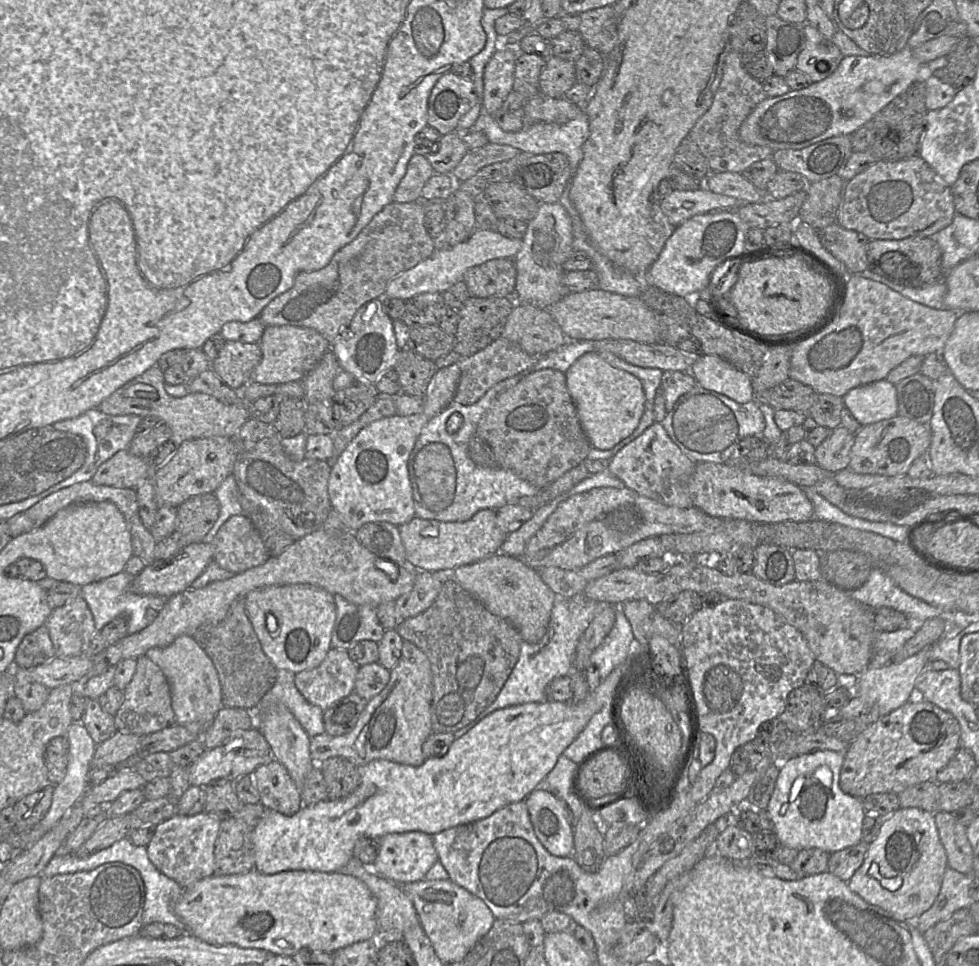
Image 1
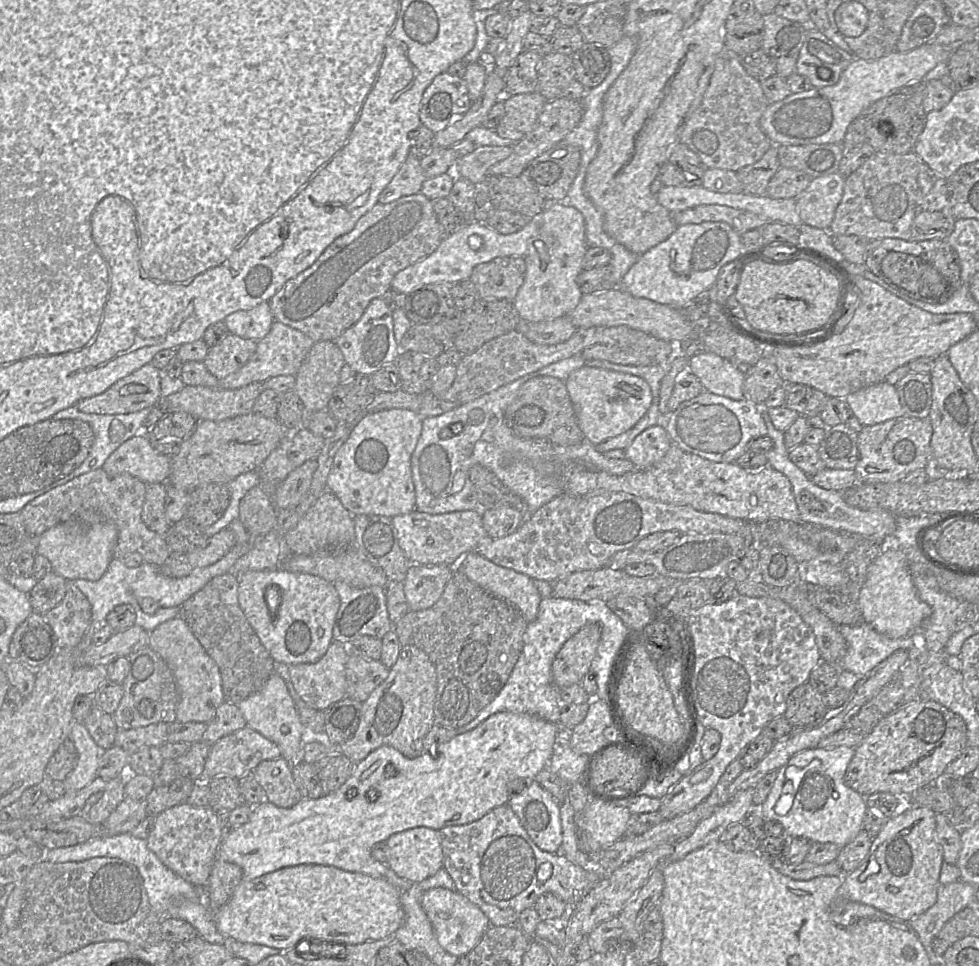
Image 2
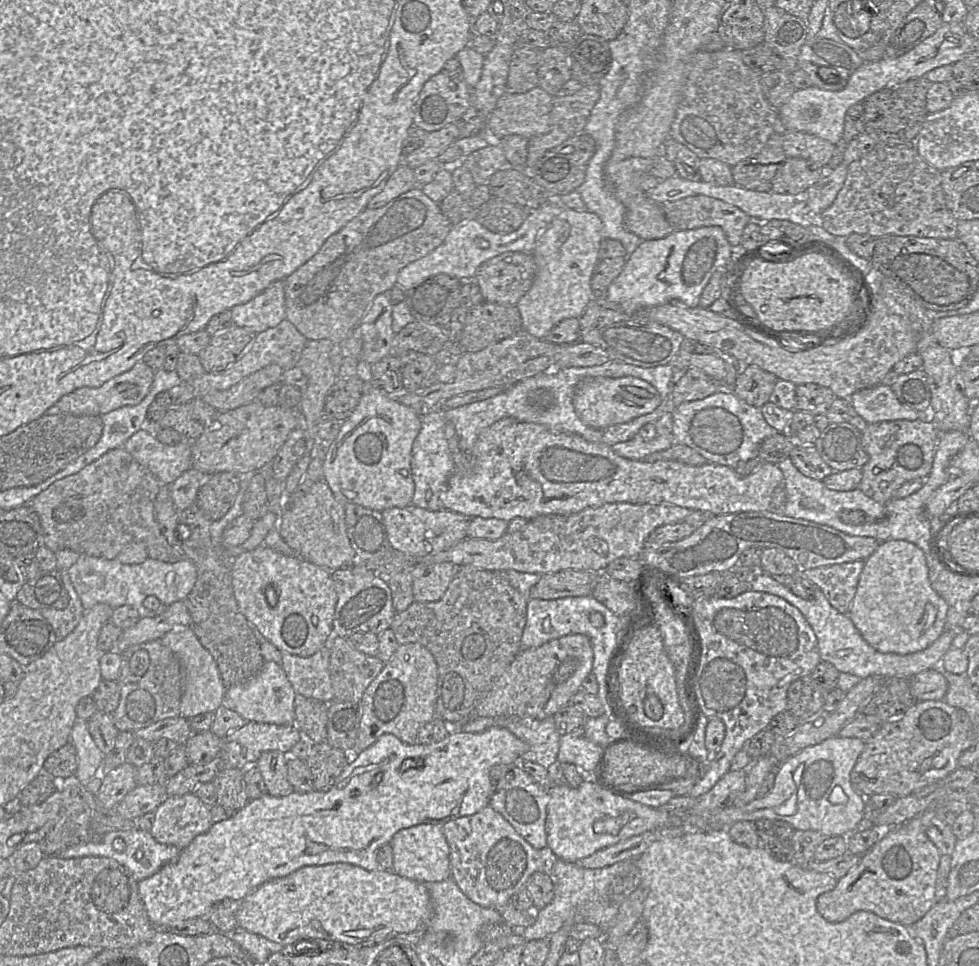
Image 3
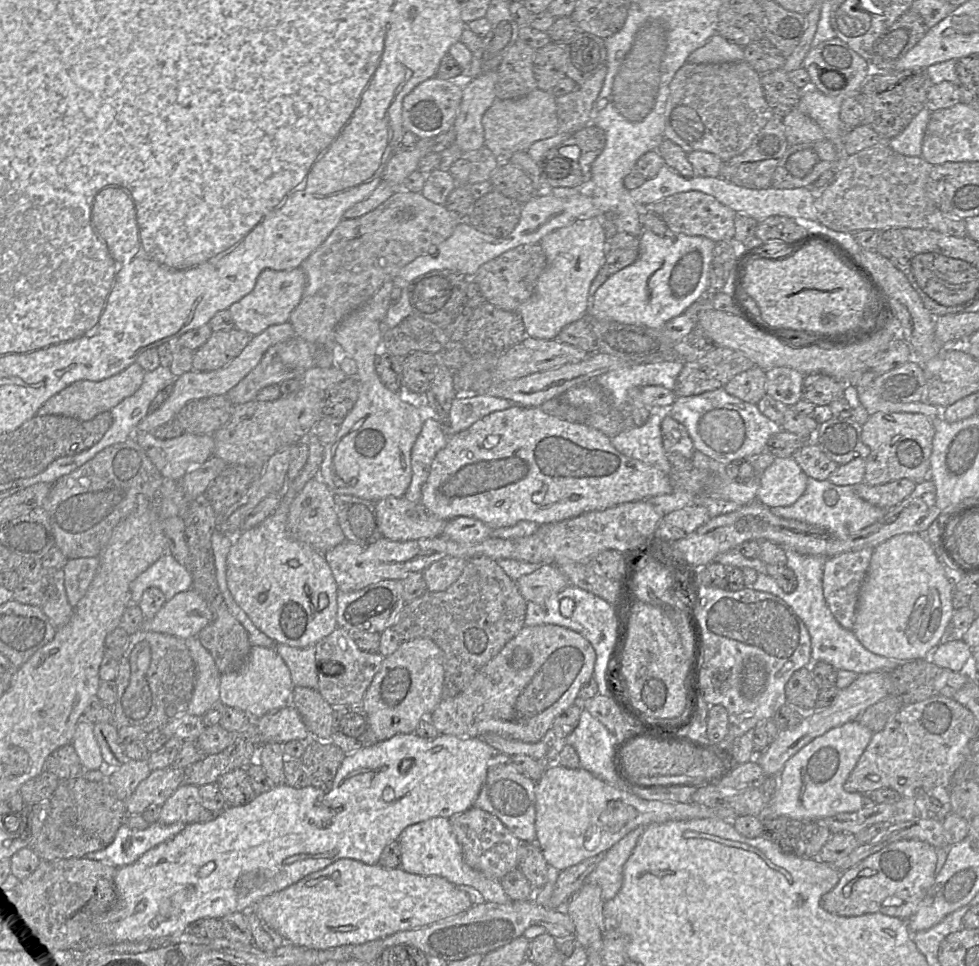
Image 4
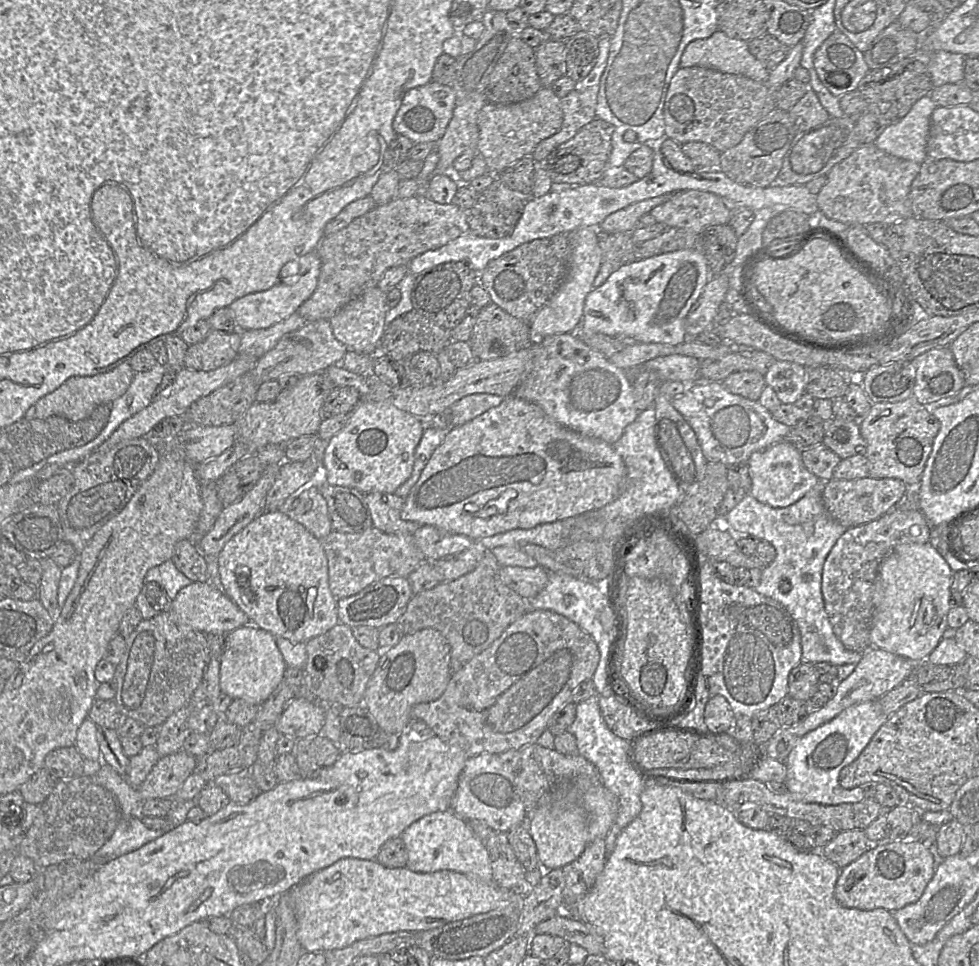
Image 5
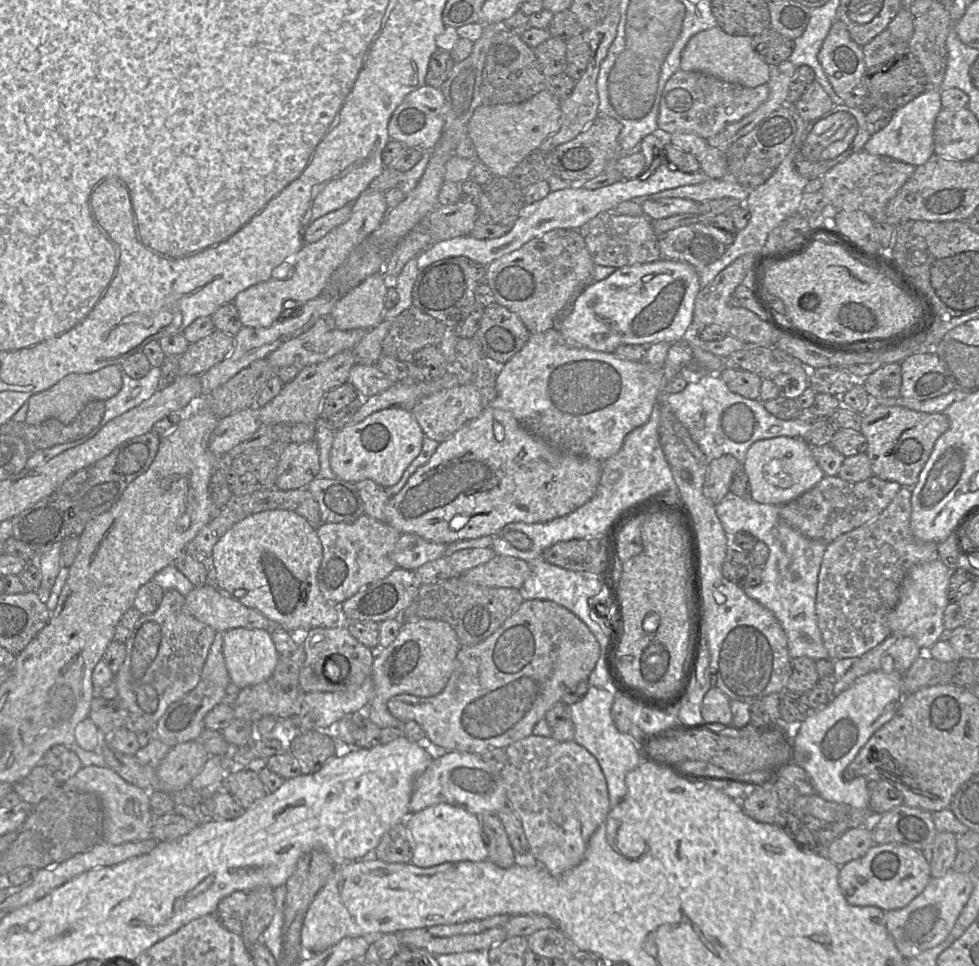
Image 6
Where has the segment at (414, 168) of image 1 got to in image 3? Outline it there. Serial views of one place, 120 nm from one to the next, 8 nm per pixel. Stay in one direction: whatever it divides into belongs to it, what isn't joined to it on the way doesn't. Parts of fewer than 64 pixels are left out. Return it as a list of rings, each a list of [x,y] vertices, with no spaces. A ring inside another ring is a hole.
[[[401,163],[388,178],[383,190],[369,200],[366,208],[380,208],[399,195],[414,189],[415,187],[418,187],[418,185],[413,169],[404,163]]]

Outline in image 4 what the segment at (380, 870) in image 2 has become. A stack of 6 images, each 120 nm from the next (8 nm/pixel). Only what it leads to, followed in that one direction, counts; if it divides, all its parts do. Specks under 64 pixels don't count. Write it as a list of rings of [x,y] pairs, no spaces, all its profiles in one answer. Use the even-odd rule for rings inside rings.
[[[410,733],[396,734],[388,740],[346,754],[329,790],[321,790],[312,785],[303,788],[294,788],[285,783],[274,785],[269,791],[256,795],[247,804],[237,807],[226,807],[212,821],[187,824],[172,839],[148,850],[134,863],[117,868],[114,879],[116,902],[110,910],[95,916],[93,924],[108,937],[108,944],[123,941],[140,942],[148,939],[182,935],[190,924],[199,919],[221,919],[231,913],[248,912],[263,897],[281,891],[300,881],[305,876],[326,868],[339,859],[350,858],[368,865],[375,865],[379,862],[383,849],[391,842],[398,841],[400,834],[408,826],[434,817],[450,819],[473,807],[486,779],[488,762],[497,753],[499,752],[479,738],[440,734],[434,739],[425,739],[417,736],[415,733]]]

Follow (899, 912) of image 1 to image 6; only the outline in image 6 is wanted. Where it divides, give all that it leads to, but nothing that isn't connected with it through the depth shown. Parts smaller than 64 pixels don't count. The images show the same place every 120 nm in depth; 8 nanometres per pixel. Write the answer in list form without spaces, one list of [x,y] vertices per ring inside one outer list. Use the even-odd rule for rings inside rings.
[[[897,843],[874,844],[863,857],[840,866],[839,886],[850,905],[876,906],[887,912],[907,906],[931,878],[922,850]]]

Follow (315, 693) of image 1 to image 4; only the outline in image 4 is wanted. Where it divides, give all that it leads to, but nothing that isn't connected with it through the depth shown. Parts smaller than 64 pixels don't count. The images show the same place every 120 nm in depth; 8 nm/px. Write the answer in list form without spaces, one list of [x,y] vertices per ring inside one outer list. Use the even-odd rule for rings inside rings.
[[[276,643],[275,649],[288,666],[294,686],[317,689],[318,673],[313,645],[299,648]]]

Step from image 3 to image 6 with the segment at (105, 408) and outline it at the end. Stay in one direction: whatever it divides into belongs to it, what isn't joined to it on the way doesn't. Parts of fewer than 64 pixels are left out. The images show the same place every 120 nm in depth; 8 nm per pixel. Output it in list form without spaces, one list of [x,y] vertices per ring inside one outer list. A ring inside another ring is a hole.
[[[109,365],[92,373],[70,373],[48,389],[28,399],[29,409],[25,423],[36,425],[55,418],[64,424],[71,423],[83,407],[92,400],[107,400],[115,396],[122,387],[121,366]]]

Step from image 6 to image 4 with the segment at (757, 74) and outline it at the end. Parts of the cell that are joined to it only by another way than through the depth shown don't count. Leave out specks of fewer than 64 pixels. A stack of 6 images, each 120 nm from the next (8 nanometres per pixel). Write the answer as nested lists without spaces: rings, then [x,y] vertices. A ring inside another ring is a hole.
[[[715,33],[705,45],[693,51],[687,59],[691,64],[718,64],[744,61],[743,47]]]

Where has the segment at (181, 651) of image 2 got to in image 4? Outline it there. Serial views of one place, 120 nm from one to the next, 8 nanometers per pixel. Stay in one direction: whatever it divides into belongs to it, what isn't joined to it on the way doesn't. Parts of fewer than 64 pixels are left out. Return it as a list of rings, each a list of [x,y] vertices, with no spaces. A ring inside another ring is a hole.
[[[197,637],[185,639],[196,668],[196,681],[186,713],[202,716],[211,706],[220,701],[221,674],[209,651]]]

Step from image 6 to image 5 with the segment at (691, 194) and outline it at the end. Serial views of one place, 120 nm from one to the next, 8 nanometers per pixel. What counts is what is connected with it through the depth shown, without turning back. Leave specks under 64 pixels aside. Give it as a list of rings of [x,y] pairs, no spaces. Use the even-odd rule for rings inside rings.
[[[673,193],[663,194],[658,197],[633,203],[608,215],[597,227],[599,232],[618,233],[634,230],[639,219],[648,214],[653,208],[661,205],[673,196]]]

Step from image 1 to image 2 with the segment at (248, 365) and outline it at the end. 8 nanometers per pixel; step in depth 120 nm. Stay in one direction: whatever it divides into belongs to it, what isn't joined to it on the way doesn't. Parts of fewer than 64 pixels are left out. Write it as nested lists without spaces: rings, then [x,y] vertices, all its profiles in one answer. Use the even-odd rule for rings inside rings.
[[[229,332],[209,348],[203,363],[209,372],[221,381],[249,361],[256,352],[257,342]]]

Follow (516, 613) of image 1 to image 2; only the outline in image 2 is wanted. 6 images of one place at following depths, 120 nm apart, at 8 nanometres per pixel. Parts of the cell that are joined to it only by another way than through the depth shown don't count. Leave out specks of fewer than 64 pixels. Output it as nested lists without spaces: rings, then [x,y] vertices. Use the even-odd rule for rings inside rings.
[[[474,551],[455,567],[475,584],[515,606],[527,623],[536,619],[542,597],[527,575],[498,566]]]

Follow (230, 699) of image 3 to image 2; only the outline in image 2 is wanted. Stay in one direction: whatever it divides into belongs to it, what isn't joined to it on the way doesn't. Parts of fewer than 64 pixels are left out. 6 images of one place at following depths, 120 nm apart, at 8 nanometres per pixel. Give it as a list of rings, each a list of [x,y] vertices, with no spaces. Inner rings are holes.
[[[275,672],[259,692],[244,699],[237,706],[243,714],[247,726],[276,743],[283,758],[292,763],[301,758],[304,745],[302,742],[304,725],[286,682],[278,673]]]

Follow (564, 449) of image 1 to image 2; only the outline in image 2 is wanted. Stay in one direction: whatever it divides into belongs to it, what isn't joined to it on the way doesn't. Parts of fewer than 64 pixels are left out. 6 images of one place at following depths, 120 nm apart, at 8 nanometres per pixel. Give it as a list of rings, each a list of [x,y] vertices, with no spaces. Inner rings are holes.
[[[535,377],[523,384],[505,411],[505,422],[516,435],[523,438],[547,439],[562,446],[585,441],[565,381],[555,377]]]

